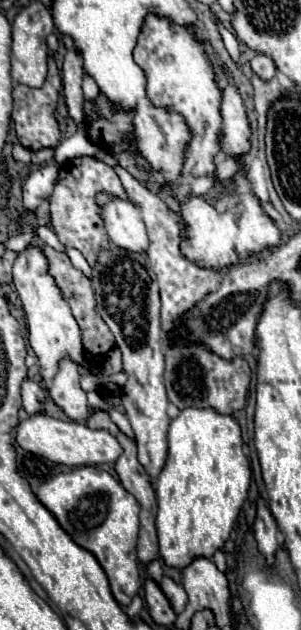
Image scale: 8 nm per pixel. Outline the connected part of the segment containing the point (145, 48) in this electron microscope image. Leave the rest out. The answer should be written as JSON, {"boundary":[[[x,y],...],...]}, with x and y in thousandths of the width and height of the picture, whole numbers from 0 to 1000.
{"boundary":[[[488,25],[482,41],[449,73],[449,98],[488,117],[488,152],[515,168],[548,168],[608,181],[615,194],[641,206],[641,222],[621,232],[621,254],[608,260],[608,279],[708,276],[708,251],[728,244],[728,206],[734,206],[734,143],[701,105],[701,92],[681,70],[648,60],[641,44],[588,41],[548,29]]]}

